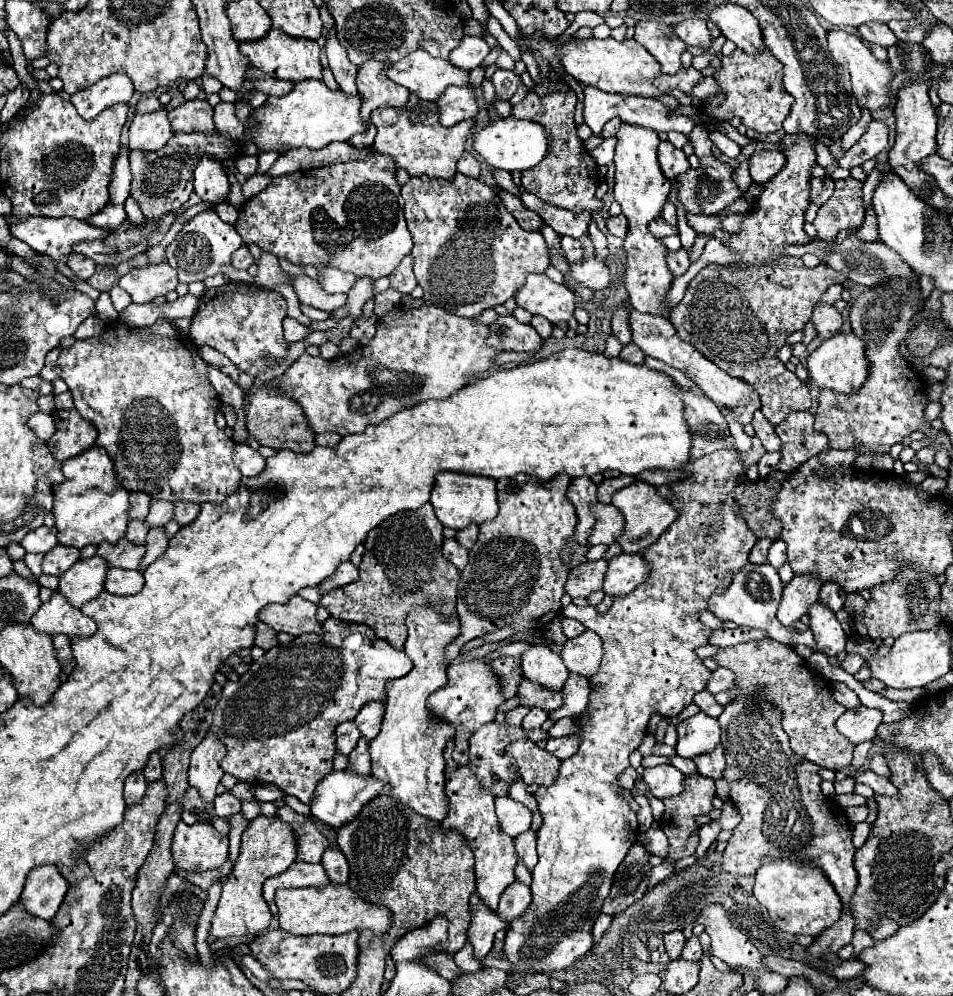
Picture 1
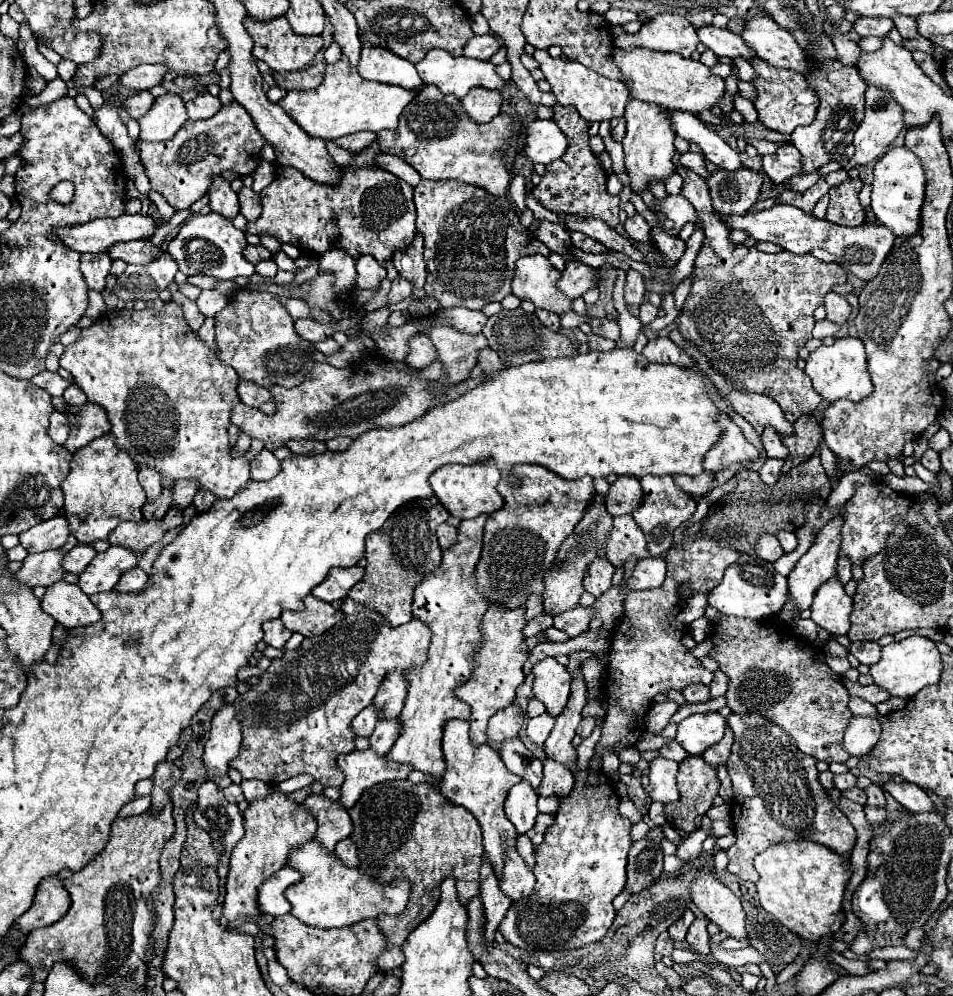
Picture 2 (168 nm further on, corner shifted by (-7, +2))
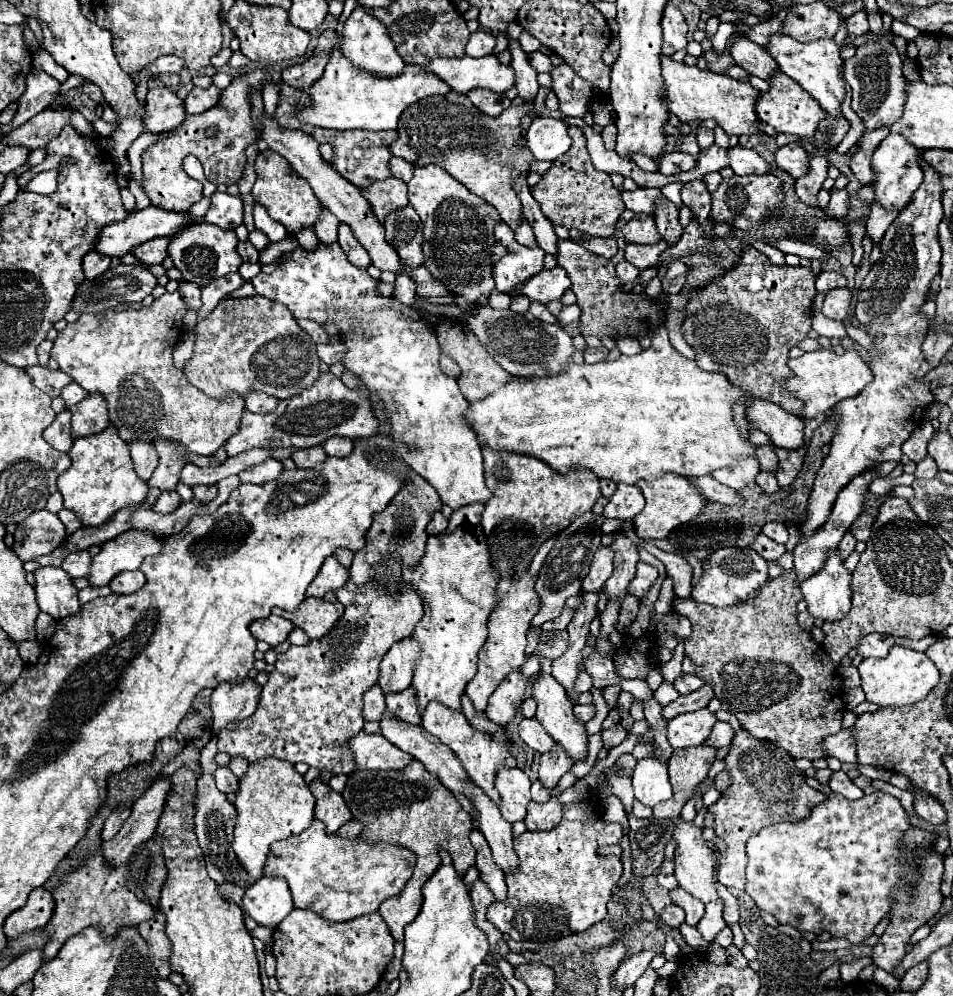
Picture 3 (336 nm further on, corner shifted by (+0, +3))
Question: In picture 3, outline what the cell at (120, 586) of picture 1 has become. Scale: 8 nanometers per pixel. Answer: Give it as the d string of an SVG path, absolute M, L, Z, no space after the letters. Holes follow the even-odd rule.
M133 570L133 572L121 572L117 578L113 578L109 582L109 588L115 594L133 594L139 588L143 588L145 584L145 576L141 570Z

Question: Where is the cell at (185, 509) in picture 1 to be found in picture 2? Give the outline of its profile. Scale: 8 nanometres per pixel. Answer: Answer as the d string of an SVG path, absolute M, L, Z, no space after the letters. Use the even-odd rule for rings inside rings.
M198 491L198 493L194 495L194 507L196 507L198 513L210 509L214 501L216 501L216 497L212 497L212 493L200 493L200 491Z

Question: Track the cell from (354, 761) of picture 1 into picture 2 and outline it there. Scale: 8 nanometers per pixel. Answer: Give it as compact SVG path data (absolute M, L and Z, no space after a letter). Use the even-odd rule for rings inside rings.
M380 719L376 723L376 729L374 733L370 735L370 749L376 753L376 755L386 755L388 749L392 749L392 741L396 741L396 721L384 721Z

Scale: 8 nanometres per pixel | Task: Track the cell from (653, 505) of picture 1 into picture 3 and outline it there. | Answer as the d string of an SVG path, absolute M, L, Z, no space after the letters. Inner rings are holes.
M665 474L661 476L659 480L639 480L637 486L643 490L643 496L645 496L645 508L641 514L635 516L635 534L641 538L641 540L661 540L661 538L667 538L667 534L679 526L679 524L685 524L689 520L693 520L707 504L705 496L689 482L689 478L685 476L679 476L679 474Z

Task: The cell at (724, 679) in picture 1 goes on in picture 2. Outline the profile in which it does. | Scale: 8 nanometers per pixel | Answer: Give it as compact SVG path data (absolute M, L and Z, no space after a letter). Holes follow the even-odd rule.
M714 671L714 681L710 683L710 693L712 697L720 697L720 695L726 695L726 689L728 689L728 677L724 675L724 671Z

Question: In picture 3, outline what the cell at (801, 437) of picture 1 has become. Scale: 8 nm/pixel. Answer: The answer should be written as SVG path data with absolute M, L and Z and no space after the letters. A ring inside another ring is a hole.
M775 448L777 456L779 456L779 470L777 470L777 480L779 480L779 486L785 488L789 486L797 472L801 470L801 464L803 464L803 456L805 456L805 448L801 448L799 452L787 452L783 448Z

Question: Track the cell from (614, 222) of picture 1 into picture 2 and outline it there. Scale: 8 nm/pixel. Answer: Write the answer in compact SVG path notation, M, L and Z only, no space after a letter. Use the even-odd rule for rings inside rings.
M640 215L628 217L624 229L632 241L650 241L650 225Z

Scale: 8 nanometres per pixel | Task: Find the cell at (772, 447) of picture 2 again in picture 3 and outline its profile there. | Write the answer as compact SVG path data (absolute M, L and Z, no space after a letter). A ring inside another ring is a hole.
M759 446L757 460L763 472L777 472L777 454L773 446Z

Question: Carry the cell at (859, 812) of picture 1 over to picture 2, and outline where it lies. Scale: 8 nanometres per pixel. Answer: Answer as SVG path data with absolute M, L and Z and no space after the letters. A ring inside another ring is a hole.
M868 785L866 789L866 795L868 795L868 801L866 801L866 805L868 807L886 807L886 799L884 799L884 791L882 791L882 787L880 785Z

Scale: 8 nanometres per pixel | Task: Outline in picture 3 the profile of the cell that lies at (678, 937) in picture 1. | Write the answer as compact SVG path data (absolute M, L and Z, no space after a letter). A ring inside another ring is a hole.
M669 904L669 906L665 906L665 908L661 910L659 918L661 918L661 922L663 922L665 926L679 928L679 924L685 920L685 912L681 912L681 908L679 908L679 906Z

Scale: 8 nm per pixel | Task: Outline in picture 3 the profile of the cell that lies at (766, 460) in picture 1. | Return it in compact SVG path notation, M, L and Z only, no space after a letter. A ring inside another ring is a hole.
M759 472L757 484L761 486L761 490L765 494L775 494L779 490L779 484L777 484L777 478L775 478L773 472Z

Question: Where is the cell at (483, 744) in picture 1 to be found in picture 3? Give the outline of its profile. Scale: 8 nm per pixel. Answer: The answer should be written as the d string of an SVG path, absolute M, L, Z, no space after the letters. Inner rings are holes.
M513 670L489 696L489 704L485 710L487 718L499 726L509 724L525 698L525 688L527 688L527 676L523 676L521 670Z

